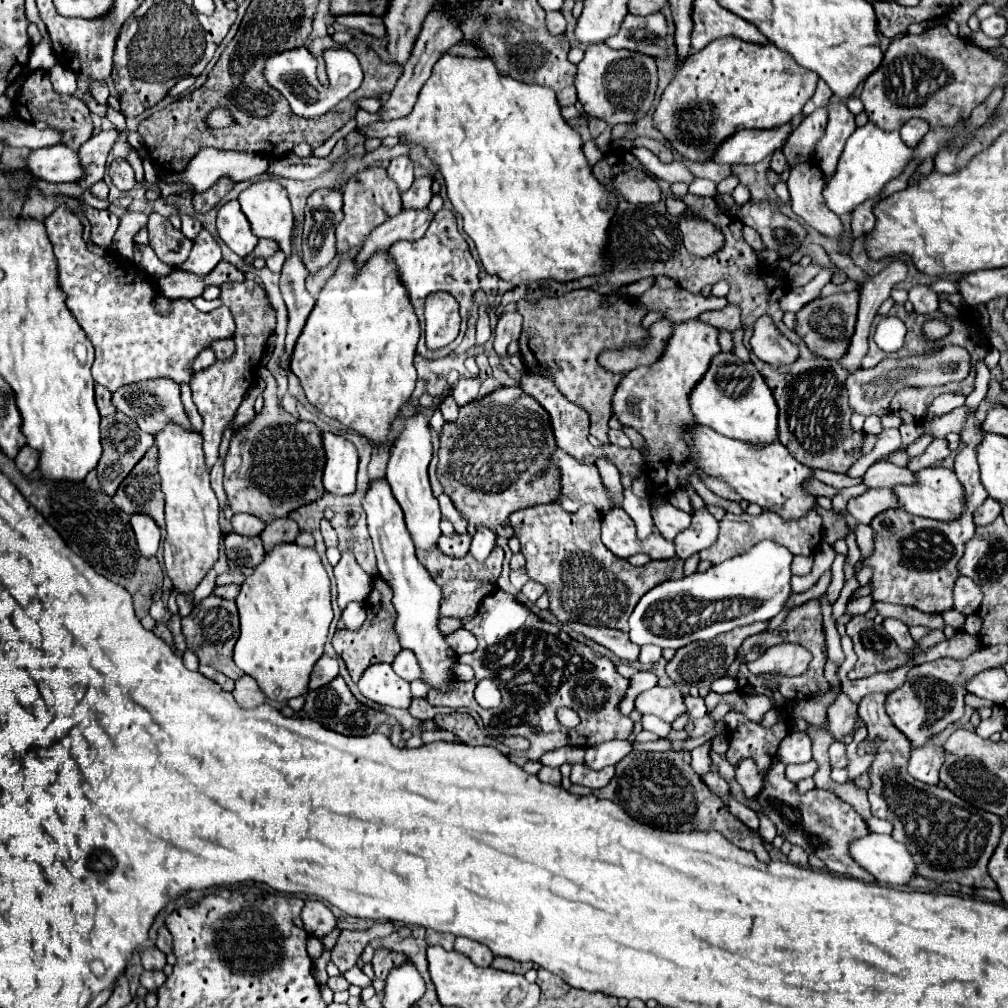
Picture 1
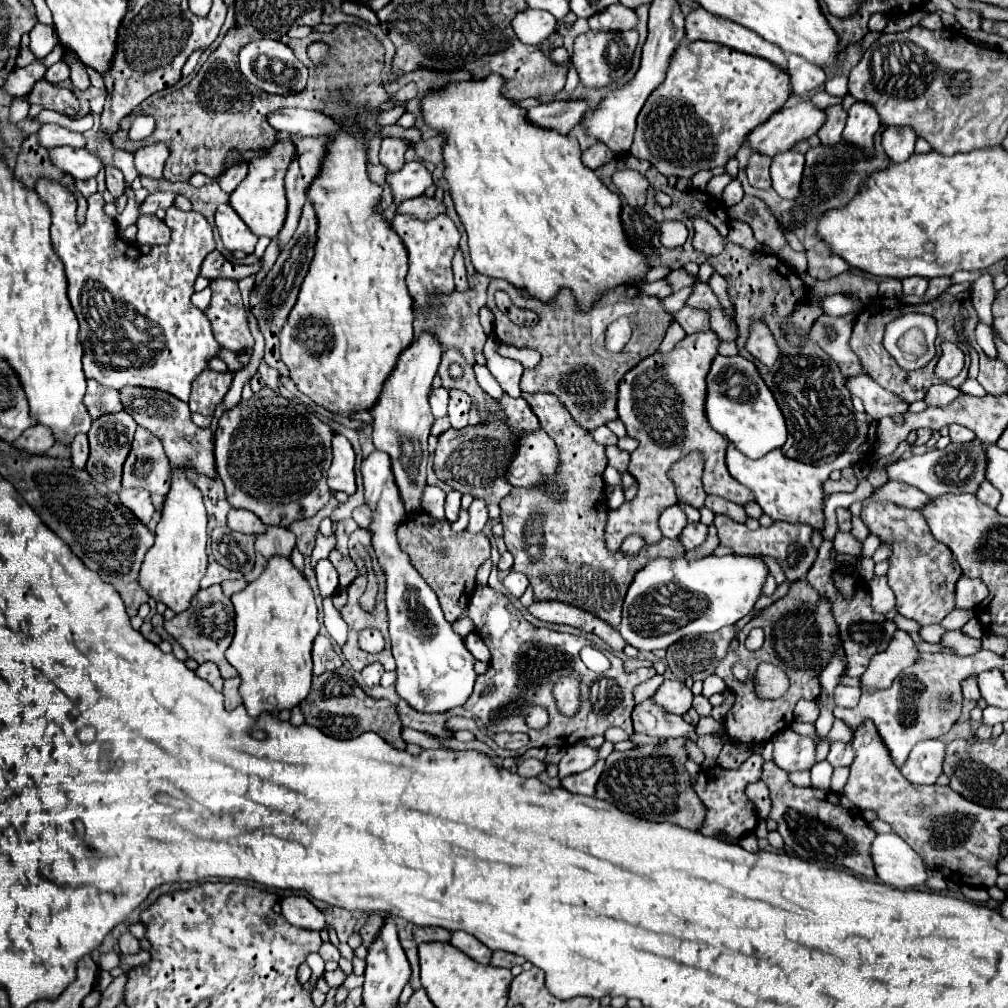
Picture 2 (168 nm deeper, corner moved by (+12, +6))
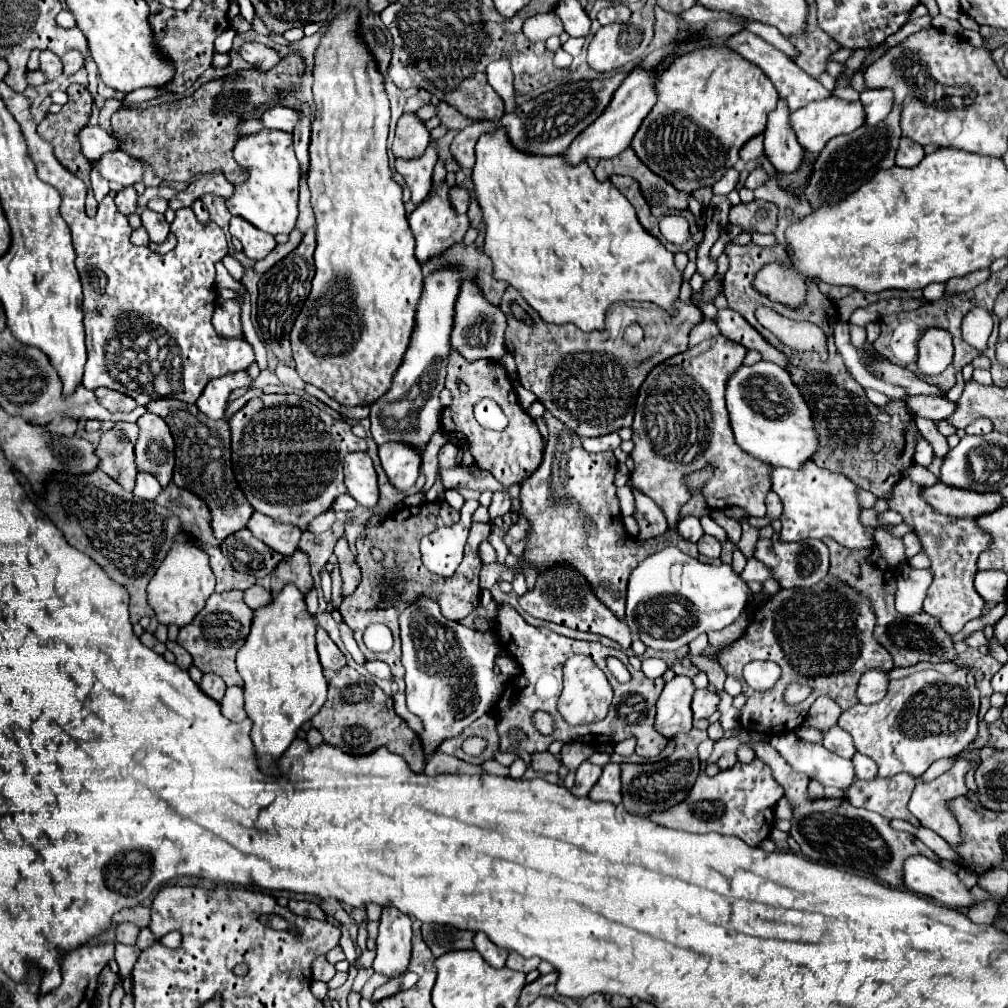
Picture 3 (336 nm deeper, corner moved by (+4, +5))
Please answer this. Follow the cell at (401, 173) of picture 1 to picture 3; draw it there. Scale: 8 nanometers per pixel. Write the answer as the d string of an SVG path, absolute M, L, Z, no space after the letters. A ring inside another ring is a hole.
M402 115L396 125L396 135L392 143L392 153L400 159L418 159L430 143L430 133L424 123L414 115Z

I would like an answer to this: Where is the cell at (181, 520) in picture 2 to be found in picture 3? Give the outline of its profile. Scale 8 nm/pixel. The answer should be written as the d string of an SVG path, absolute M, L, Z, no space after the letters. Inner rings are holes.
M180 531L172 541L164 563L156 569L156 575L148 583L148 603L156 611L160 623L170 625L176 623L178 627L190 623L194 615L204 607L206 599L214 593L214 573L208 563L206 551L196 543L194 535L188 531Z

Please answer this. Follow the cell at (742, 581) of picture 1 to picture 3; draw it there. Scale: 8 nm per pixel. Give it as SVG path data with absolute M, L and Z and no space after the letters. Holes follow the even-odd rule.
M676 547L646 557L628 579L626 623L634 637L658 651L676 651L702 633L732 625L750 599L748 583L732 565L702 563Z

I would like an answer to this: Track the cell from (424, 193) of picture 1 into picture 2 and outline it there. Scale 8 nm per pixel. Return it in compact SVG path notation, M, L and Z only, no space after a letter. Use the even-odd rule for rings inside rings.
M414 160L414 162L406 162L402 170L388 174L386 182L392 186L394 202L402 204L404 200L422 196L424 190L432 184L432 176L422 162Z

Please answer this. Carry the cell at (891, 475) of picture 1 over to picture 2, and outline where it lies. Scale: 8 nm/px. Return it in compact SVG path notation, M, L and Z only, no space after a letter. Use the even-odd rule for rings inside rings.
M950 442L944 450L928 450L922 456L910 456L910 458L900 458L894 464L886 466L886 472L890 476L890 480L898 480L904 484L912 484L920 490L924 490L924 494L936 498L942 494L976 494L976 490L980 488L980 482L986 480L986 452L984 452L982 444L982 452L972 450L972 444L954 444ZM974 458L976 466L974 466L974 474L972 476L962 476L962 468L968 464L968 460Z

